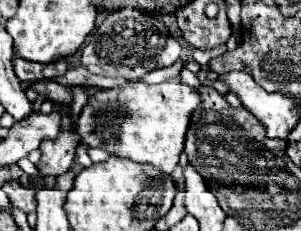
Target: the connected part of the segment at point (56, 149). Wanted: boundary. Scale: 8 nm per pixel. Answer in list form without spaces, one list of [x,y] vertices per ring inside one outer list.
[[[69,106],[61,108],[63,132],[59,134],[59,138],[41,142],[41,160],[37,164],[37,170],[39,170],[39,174],[49,176],[49,178],[65,174],[71,168],[75,148],[77,148],[77,142],[79,142],[79,136],[69,130],[71,122],[69,122],[69,112],[67,110],[69,110]]]

